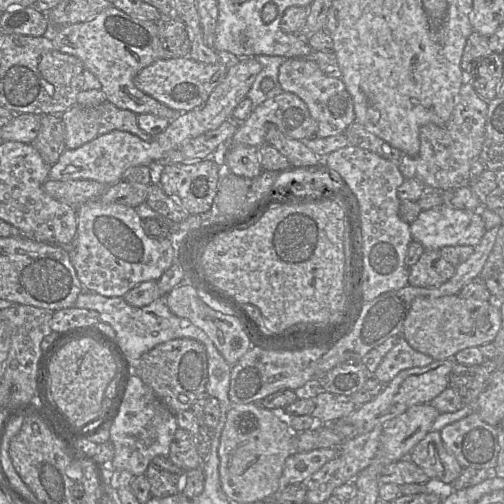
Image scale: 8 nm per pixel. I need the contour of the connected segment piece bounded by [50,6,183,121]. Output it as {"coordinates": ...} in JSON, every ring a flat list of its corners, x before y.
{"coordinates":[[109,6,85,22,57,27,51,32,50,38,58,50,80,59,84,68,98,78,107,101,116,107,135,114,156,115,169,121,183,113,143,93,133,81,143,68,153,62,176,57,162,47,154,21,131,16,115,6]]}

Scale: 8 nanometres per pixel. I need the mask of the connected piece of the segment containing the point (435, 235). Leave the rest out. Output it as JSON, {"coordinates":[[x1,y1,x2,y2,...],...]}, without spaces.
{"coordinates":[[442,204,429,210,423,210,410,224,412,240,419,242,425,250,440,250,445,246,468,245,475,247,486,232,479,212,457,209]]}

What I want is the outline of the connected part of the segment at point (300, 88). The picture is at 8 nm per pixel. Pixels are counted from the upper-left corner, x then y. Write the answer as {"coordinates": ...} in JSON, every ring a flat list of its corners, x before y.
{"coordinates":[[287,58,279,67,278,81,283,92,293,93,304,101,310,115,318,123,316,137,326,138,344,133,355,120,353,100,341,78,325,75,313,60]]}

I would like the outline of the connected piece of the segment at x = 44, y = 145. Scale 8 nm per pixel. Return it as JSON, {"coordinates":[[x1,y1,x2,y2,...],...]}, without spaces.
{"coordinates":[[41,114,39,133,30,144,50,167,53,166,66,150,65,127,60,115]]}

